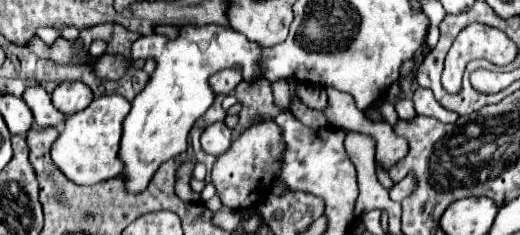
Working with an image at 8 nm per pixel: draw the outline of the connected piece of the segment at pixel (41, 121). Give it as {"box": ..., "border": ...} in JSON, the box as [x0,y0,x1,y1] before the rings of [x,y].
{"box":[22,85,66,127],"border":[[[42,85],[26,89],[22,99],[28,103],[30,111],[34,113],[34,121],[38,127],[58,127],[60,123],[66,121],[66,115],[52,105],[52,99]]]}

